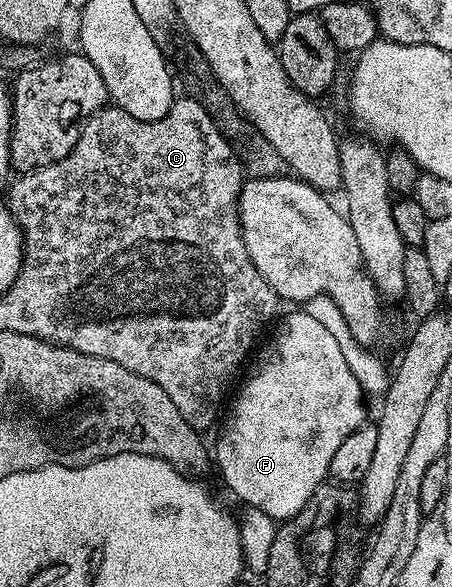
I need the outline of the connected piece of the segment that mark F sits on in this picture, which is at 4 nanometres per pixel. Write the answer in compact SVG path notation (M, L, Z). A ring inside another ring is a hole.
M306 311L291 313L281 321L271 342L258 350L259 358L251 369L251 378L240 387L215 449L213 445L213 461L217 469L219 465L224 483L243 500L244 506L259 508L274 519L295 517L307 506L307 500L330 474L337 447L365 421L365 394L353 371L349 371L341 343Z

